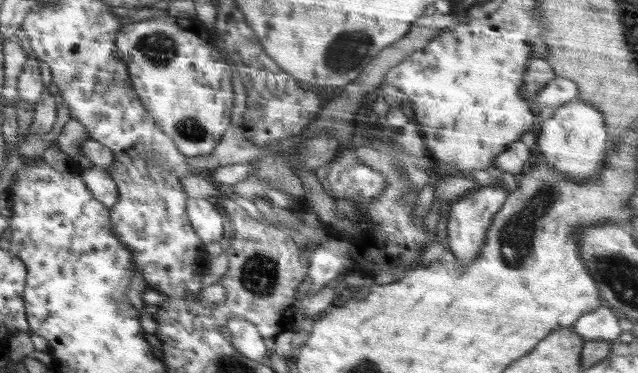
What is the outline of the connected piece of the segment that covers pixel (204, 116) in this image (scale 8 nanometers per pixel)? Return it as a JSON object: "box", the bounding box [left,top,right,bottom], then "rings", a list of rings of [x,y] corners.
{"box":[115,16,234,157],"rings":[[[175,16],[149,18],[124,24],[119,28],[115,45],[129,71],[129,79],[143,107],[155,121],[155,125],[173,139],[177,149],[185,157],[210,155],[231,123],[234,91],[232,68],[219,54],[213,35],[199,19]]]}

